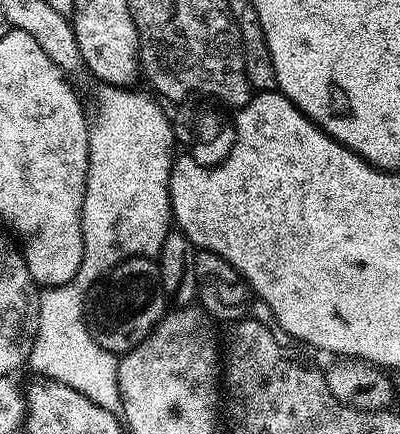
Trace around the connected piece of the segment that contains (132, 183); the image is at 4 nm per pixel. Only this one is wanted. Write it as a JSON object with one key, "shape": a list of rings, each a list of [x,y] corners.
{"shape":[[[98,83],[97,90],[94,92],[93,112],[91,108],[91,123],[89,126],[89,165],[87,166],[87,186],[85,187],[85,197],[83,198],[83,210],[81,211],[81,229],[83,230],[83,262],[79,266],[79,270],[75,274],[75,278],[71,278],[71,282],[67,282],[58,288],[47,288],[40,293],[41,301],[39,302],[39,330],[35,338],[35,346],[29,355],[28,367],[34,368],[37,371],[38,377],[47,380],[58,380],[67,386],[71,386],[75,390],[79,390],[79,394],[83,394],[87,398],[91,398],[91,402],[95,402],[99,406],[103,406],[103,410],[107,410],[111,414],[115,414],[118,418],[123,417],[123,402],[119,394],[119,378],[117,377],[117,362],[118,357],[114,353],[109,352],[103,346],[99,346],[99,342],[95,342],[95,338],[89,333],[89,327],[85,325],[85,302],[90,290],[98,280],[102,279],[109,271],[116,268],[118,264],[129,260],[133,256],[147,256],[150,258],[156,257],[163,246],[163,238],[167,238],[167,234],[171,231],[171,221],[173,220],[173,208],[169,205],[169,172],[173,168],[175,159],[175,141],[173,139],[173,121],[170,113],[165,113],[166,105],[160,99],[154,98],[148,91],[133,92],[132,87],[116,88],[113,84]]]}

